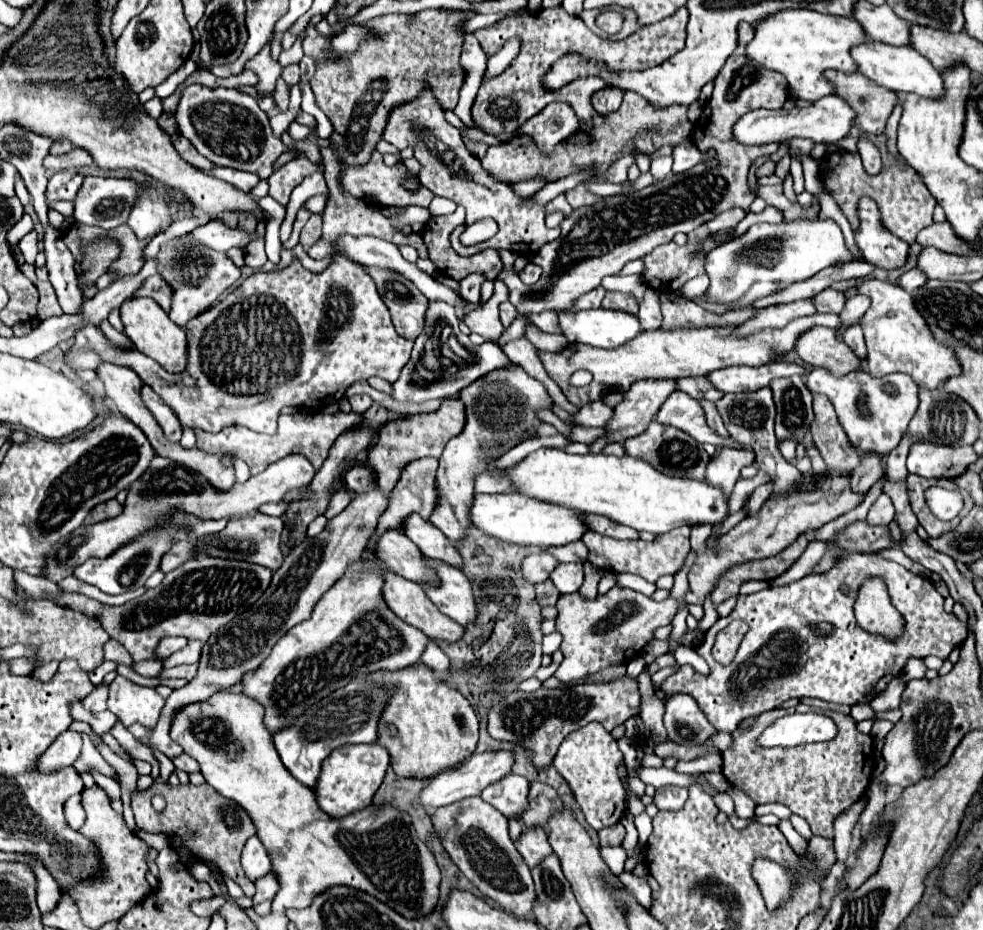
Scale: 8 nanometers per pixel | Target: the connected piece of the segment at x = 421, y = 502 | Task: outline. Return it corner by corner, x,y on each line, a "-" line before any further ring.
418,459
404,467
402,479
392,491
390,505
380,517
378,529
398,529
402,533
400,525
410,513
418,513
426,521
430,519
434,501
438,501
438,493
434,493
436,469
438,459

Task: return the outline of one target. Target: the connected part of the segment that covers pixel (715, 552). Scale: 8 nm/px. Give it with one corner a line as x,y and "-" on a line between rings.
826,469
826,473
812,473
810,479
806,481
806,475
800,477
800,481
794,485
794,489
782,493
782,495
772,495
760,511
752,517
746,517
742,523
738,523
728,535
720,537
718,543
708,549
706,540
711,533
711,525
697,525
692,529
692,551
696,553
696,561
688,571
688,583
690,589
684,595
686,605
694,603
704,603
706,597
716,589
718,581
724,577
726,571
730,571
736,565
742,565
746,561
754,559
766,559
782,553
788,545
792,545
802,533
806,531
816,531
828,521
838,519
840,515
852,511
864,501
864,495
858,495
850,489
850,477
852,473
834,473
834,469

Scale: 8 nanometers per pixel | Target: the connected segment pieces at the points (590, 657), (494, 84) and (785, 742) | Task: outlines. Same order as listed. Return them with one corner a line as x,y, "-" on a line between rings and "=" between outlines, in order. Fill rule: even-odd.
614,585
608,593
598,595
594,601
586,601
580,593
560,595
558,603
558,631
564,641
560,645
564,653
564,661
556,671
556,677
562,683
580,681
598,669
628,663
632,657
640,655
646,643
652,639
652,631
660,625
670,625
674,615
680,609
680,601
668,597
660,603
654,599
636,593
632,589
=
554,7
554,9
540,9
534,13
526,13
520,17
506,17
490,27
480,28
474,31
474,35
480,41
486,55
496,53
513,36
522,37
522,49
520,55
512,61
512,65
502,75
482,83
472,107
472,117
480,127
484,127
486,133
498,133
498,123
524,123
536,113
540,113
548,103
566,101
576,111
579,121
591,121
598,113
593,109
590,97
598,89
604,89
606,83
598,77
586,77
586,79
576,79
558,91
546,91
542,87
542,77
548,73
552,63
568,53
580,53
584,57
606,61
606,65
612,71
644,71
664,63
674,53
684,49
686,21
688,21
688,13
686,7
682,7
672,17
666,17
654,25
646,25
624,41
610,41
594,35
582,23
582,19
568,15
562,7
=
794,713
774,721
758,737
760,747
796,747
804,743
830,741
838,733
836,723
824,713

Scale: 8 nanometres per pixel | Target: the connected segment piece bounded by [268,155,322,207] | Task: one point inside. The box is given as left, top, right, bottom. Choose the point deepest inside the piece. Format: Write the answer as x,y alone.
288,176

